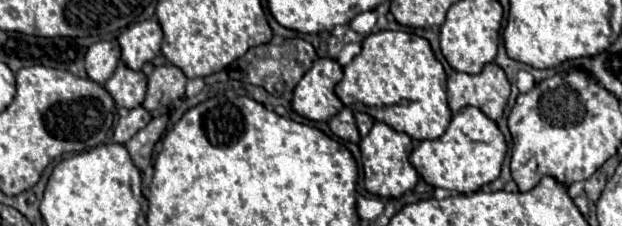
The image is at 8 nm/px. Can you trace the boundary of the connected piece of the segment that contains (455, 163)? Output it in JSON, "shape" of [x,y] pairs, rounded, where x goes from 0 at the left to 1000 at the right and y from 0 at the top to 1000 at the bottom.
{"shape":[[[749,469],[727,513],[720,575],[701,619],[678,619],[659,681],[659,717],[672,770],[691,814],[743,858],[759,858],[772,823],[794,805],[804,779],[804,743],[814,690],[814,619],[794,531],[775,487]]]}

